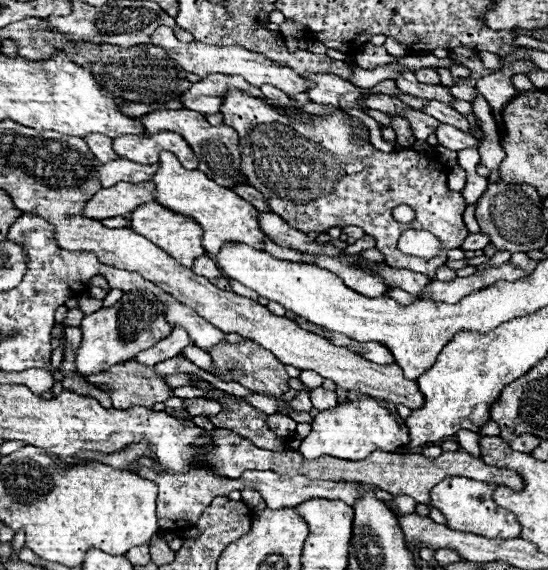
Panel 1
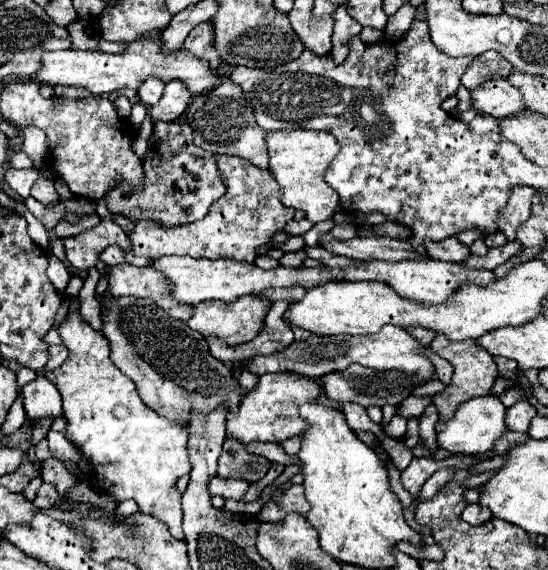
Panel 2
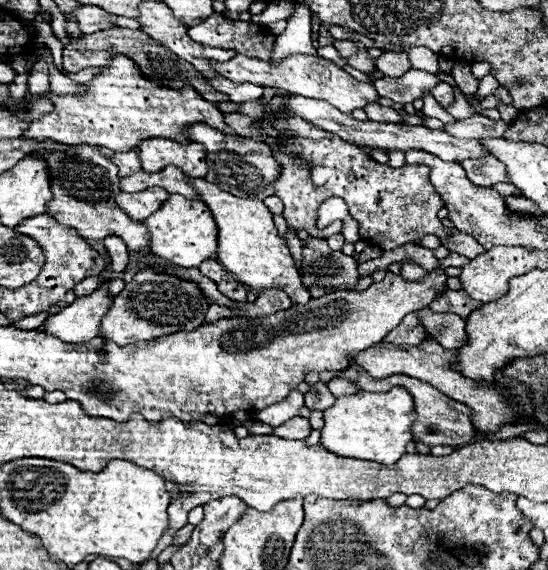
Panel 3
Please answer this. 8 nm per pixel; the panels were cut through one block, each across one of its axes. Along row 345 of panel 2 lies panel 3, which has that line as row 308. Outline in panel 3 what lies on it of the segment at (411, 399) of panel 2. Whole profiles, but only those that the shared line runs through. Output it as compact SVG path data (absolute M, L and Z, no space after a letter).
M444 290L436 300L430 304L434 312L452 312L458 314L460 318L468 318L476 308L480 308L482 302L472 300L464 290Z

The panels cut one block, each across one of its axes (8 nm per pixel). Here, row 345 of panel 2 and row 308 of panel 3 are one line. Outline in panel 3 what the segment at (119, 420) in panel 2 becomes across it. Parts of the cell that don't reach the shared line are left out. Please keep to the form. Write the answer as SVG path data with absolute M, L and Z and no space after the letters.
M102 284L90 296L76 298L62 312L46 318L44 332L68 344L88 342L98 336L100 320L108 312L110 304L112 304L112 298L108 294L108 284Z

